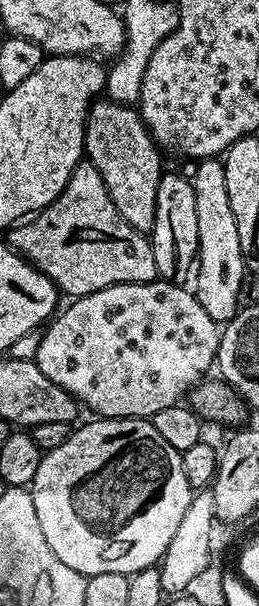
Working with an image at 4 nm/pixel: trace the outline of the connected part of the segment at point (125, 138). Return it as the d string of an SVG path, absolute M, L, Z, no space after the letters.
M100 98L88 111L84 127L84 156L102 174L106 190L122 218L130 222L134 230L148 234L154 226L154 210L158 198L158 182L162 175L162 153L148 133L139 111L131 104L115 104L113 100Z

